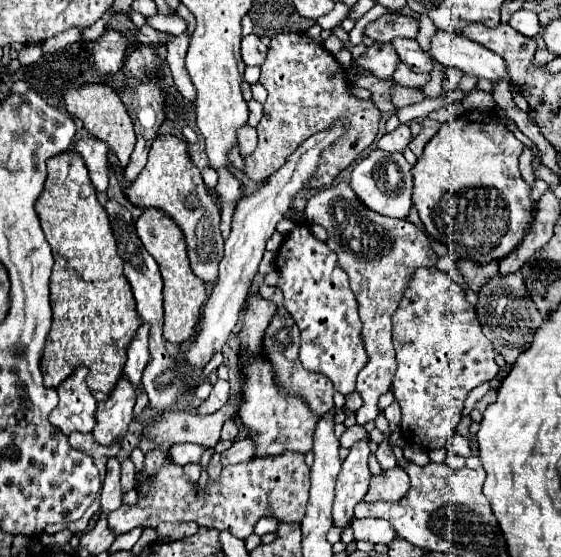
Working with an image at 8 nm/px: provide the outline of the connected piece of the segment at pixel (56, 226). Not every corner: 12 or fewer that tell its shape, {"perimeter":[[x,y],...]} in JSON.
{"perimeter":[[83,159],[47,161],[43,377],[111,393],[141,319]]}

